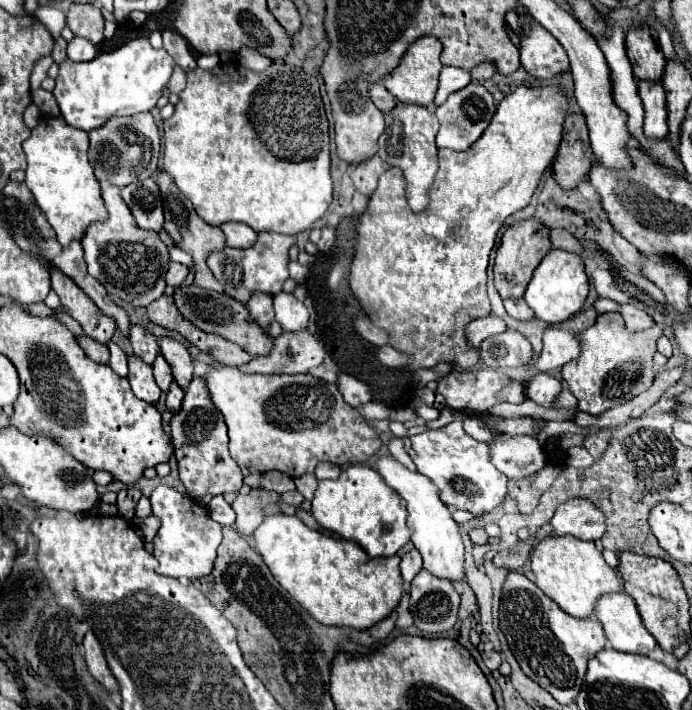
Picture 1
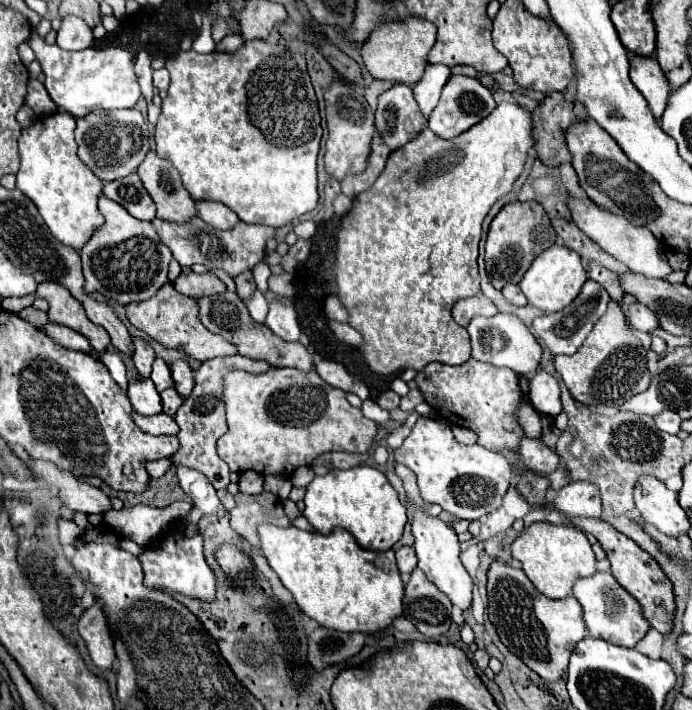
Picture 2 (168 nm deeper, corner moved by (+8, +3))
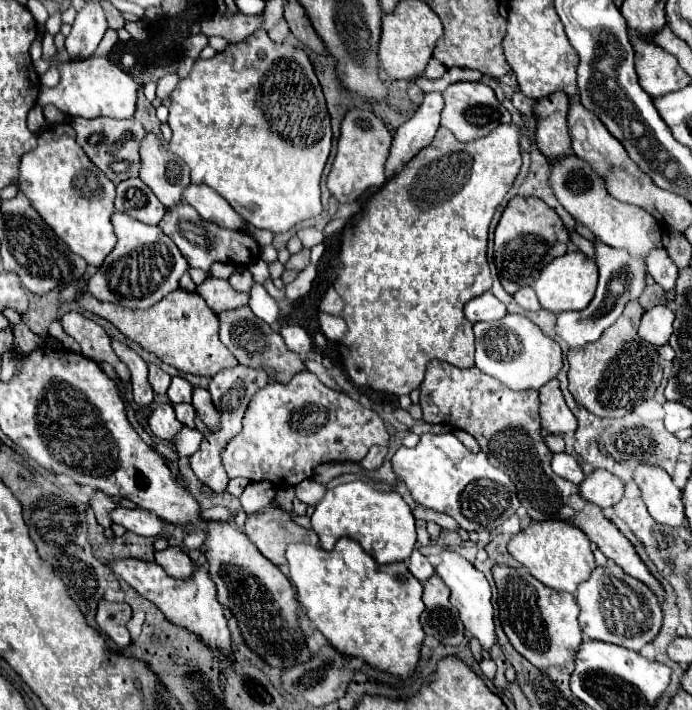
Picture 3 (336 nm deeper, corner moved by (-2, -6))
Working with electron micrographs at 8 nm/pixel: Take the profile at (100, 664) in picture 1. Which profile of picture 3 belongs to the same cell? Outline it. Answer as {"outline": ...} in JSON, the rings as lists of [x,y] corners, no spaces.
{"outline":[[[106,599],[98,601],[98,613],[96,613],[98,627],[116,643],[118,649],[130,645],[130,633],[126,629],[130,617],[132,609],[128,603],[112,603]]]}

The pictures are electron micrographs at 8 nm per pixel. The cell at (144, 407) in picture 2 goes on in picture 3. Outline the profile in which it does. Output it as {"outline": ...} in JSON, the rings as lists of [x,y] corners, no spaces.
{"outline":[[[160,403],[160,405],[156,405],[156,407],[152,409],[152,413],[150,413],[150,417],[148,417],[148,425],[150,425],[152,435],[154,435],[156,439],[166,441],[166,443],[174,443],[176,435],[178,435],[180,429],[184,427],[184,425],[176,419],[176,415],[174,415],[174,411],[172,411],[172,405],[168,405],[168,403]]]}

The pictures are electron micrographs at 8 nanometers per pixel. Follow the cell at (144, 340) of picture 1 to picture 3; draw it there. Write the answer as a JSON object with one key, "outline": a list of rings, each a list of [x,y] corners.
{"outline":[[[150,365],[148,381],[150,381],[152,389],[154,389],[158,395],[166,395],[168,385],[170,385],[170,375],[168,375],[168,373],[164,373],[158,365]]]}

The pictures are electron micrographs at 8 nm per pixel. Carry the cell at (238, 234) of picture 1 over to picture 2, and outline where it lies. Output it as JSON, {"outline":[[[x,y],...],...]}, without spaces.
{"outline":[[[198,202],[196,206],[198,206],[198,216],[206,224],[210,224],[210,226],[214,226],[218,230],[230,230],[240,222],[236,218],[236,214],[232,210],[228,210],[220,202]]]}

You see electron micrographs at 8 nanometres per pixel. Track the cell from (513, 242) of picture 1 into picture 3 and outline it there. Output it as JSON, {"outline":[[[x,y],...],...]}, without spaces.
{"outline":[[[512,197],[494,231],[494,265],[506,293],[514,293],[524,285],[534,285],[542,269],[556,257],[566,253],[568,231],[552,207],[538,197]]]}

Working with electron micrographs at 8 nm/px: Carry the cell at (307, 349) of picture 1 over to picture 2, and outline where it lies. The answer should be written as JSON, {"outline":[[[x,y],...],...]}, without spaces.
{"outline":[[[240,354],[228,356],[228,358],[212,358],[202,362],[202,366],[194,372],[194,390],[190,396],[184,398],[182,406],[178,408],[174,420],[180,426],[180,432],[176,434],[180,440],[180,448],[176,454],[170,456],[174,466],[188,466],[198,472],[202,472],[208,482],[220,490],[230,484],[230,468],[228,464],[218,456],[216,452],[216,440],[226,432],[226,414],[224,414],[224,400],[222,400],[222,378],[224,374],[232,370],[246,370],[246,372],[268,372],[272,364],[264,360],[252,360],[244,358]]]}

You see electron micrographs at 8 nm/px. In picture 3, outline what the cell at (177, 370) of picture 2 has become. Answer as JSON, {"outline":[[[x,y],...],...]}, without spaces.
{"outline":[[[200,387],[194,389],[192,405],[194,405],[198,417],[204,421],[204,425],[210,427],[210,431],[218,431],[218,427],[220,427],[220,413],[214,407],[214,403],[210,399],[210,393],[206,389],[200,389]]]}

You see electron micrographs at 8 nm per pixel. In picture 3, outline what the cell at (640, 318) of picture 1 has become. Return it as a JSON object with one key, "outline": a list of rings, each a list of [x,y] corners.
{"outline":[[[656,305],[644,313],[638,335],[656,347],[666,345],[672,335],[672,321],[674,313],[666,305]]]}

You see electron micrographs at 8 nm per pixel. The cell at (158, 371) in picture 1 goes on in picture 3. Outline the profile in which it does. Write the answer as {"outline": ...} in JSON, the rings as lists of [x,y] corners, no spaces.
{"outline":[[[172,377],[168,397],[170,397],[172,403],[190,403],[192,401],[192,391],[194,391],[194,387],[186,379]]]}

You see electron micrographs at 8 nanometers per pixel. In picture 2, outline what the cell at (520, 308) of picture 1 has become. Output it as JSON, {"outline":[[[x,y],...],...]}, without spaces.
{"outline":[[[508,284],[508,286],[502,288],[502,294],[504,294],[504,298],[506,298],[510,304],[514,304],[514,306],[526,306],[526,296],[522,294],[520,286]]]}

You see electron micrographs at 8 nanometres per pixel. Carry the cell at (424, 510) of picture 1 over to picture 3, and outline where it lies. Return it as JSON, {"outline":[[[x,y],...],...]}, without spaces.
{"outline":[[[442,551],[442,563],[436,567],[436,573],[444,579],[444,583],[450,587],[450,603],[460,611],[460,619],[464,627],[480,641],[484,651],[490,651],[490,647],[496,643],[496,627],[494,627],[494,609],[490,601],[490,585],[486,577],[462,555],[454,551]]]}

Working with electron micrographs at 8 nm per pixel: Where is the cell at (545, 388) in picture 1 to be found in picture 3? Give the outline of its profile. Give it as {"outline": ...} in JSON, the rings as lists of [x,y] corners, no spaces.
{"outline":[[[550,379],[540,389],[540,415],[542,415],[542,429],[548,433],[568,433],[576,431],[578,423],[574,413],[568,409],[562,391],[558,387],[558,379]]]}

